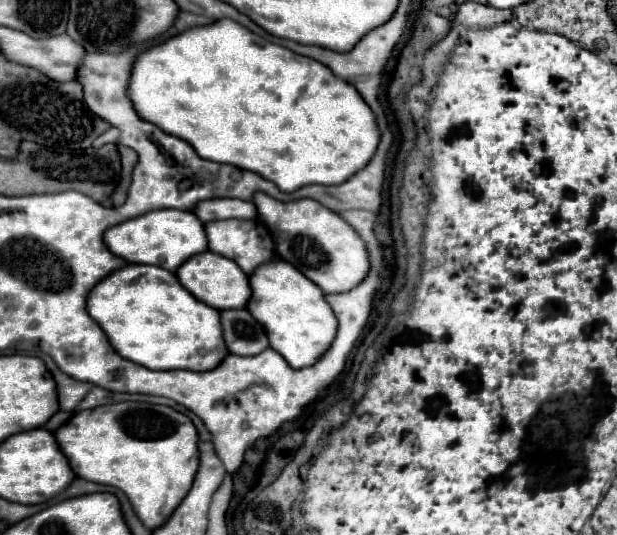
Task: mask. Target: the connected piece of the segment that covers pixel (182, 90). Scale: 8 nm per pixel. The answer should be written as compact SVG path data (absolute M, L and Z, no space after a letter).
M219 19L213 25L205 25L205 27L193 27L173 39L167 39L165 43L141 53L133 65L133 73L131 73L131 89L129 89L129 97L135 103L135 109L139 113L139 117L143 117L149 123L155 123L159 129L187 139L195 151L199 153L199 157L209 159L209 161L257 161L257 165L251 163L231 163L237 165L239 169L247 169L253 173L259 173L263 179L273 181L283 193L293 193L297 189L301 189L303 185L341 185L343 181L347 181L347 177L359 173L359 169L363 169L363 165L367 165L367 161L371 161L371 157L375 155L375 149L381 141L381 131L377 127L377 119L375 113L371 111L371 107L363 101L363 97L359 95L359 91L339 79L337 75L331 73L329 67L325 67L323 63L297 55L293 51L289 51L287 47L263 41L259 35L251 33L247 27L231 21L231 19Z

